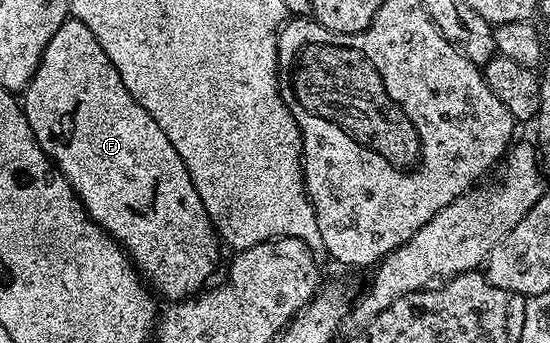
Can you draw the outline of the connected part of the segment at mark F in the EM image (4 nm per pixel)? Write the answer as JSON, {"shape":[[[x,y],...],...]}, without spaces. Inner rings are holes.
{"shape":[[[70,17],[56,29],[20,102],[42,152],[70,182],[90,220],[129,256],[155,296],[181,301],[207,286],[206,278],[218,263],[220,239],[204,209],[204,201],[200,201],[200,193],[196,193],[180,153],[172,149],[172,141],[164,137],[160,125],[124,89],[120,73],[116,73],[108,53],[100,49],[88,25]]]}

